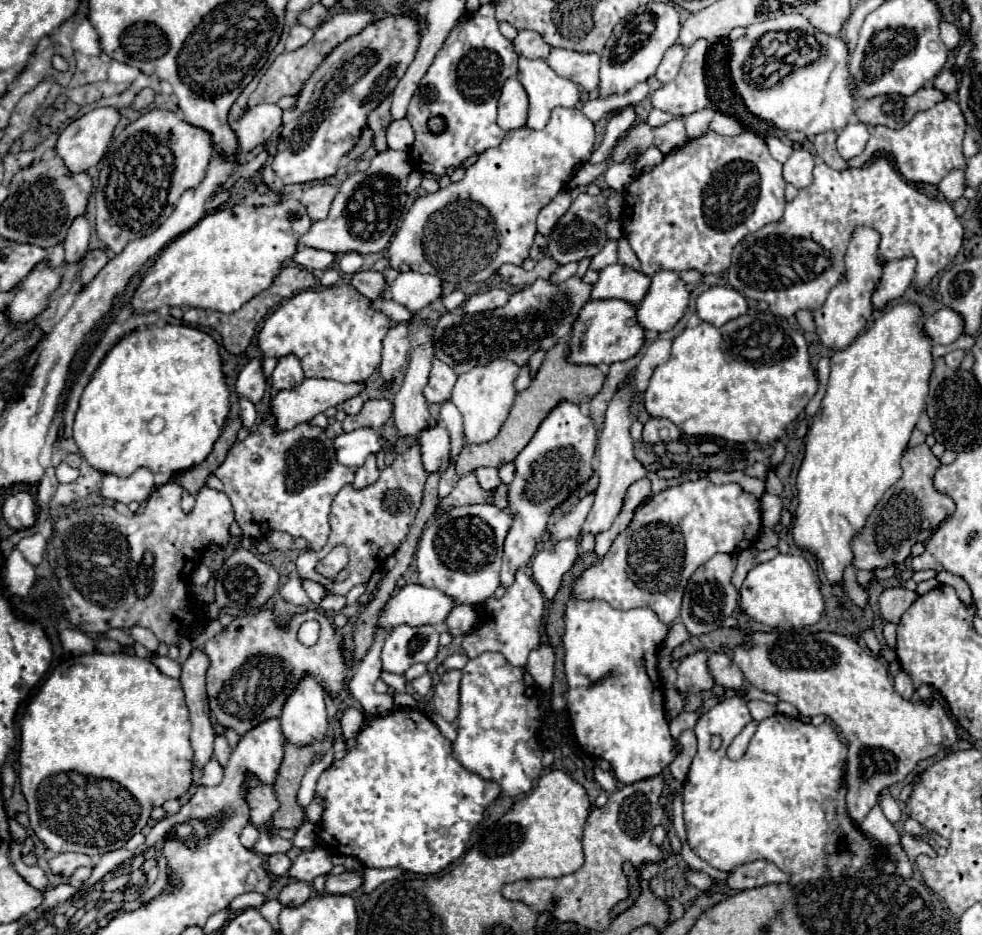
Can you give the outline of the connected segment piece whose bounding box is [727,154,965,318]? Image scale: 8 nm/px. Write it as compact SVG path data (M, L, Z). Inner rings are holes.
M885 154L875 156L871 164L867 162L861 168L847 170L833 170L825 162L817 162L813 178L811 186L801 188L797 198L787 202L783 214L789 216L745 236L733 250L733 262L727 272L729 284L745 298L765 300L775 316L789 318L797 310L815 310L825 302L829 290L845 270L843 254L855 226L873 226L881 232L881 262L915 256L915 282L921 288L951 264L961 250L965 230L951 204L931 200L907 184L893 160ZM799 240L813 240L831 254L831 262L823 272L815 272L807 266L811 252L799 250Z

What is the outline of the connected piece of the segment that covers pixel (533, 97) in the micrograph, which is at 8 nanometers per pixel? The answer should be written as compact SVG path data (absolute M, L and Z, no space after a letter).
M521 56L517 78L529 94L527 128L543 130L553 108L573 108L579 104L577 84L553 72L545 60L529 60Z

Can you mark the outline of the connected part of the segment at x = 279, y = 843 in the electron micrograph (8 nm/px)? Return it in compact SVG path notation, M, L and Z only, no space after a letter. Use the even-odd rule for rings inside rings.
M261 834L261 838L257 840L257 844L253 846L253 850L257 850L259 854L263 856L269 856L269 854L277 854L277 852L289 852L293 848L293 842L291 840L285 840L277 834Z

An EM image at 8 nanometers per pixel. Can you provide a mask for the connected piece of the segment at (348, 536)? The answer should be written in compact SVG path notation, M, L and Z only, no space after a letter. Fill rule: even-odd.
M413 444L411 448L401 452L393 460L393 464L381 472L379 480L375 484L371 484L369 488L355 490L351 484L341 488L331 504L329 540L319 552L303 550L299 554L299 558L297 558L299 576L323 584L329 590L329 594L347 594L355 584L367 582L371 578L373 570L377 566L381 566L387 560L387 556L393 554L397 550L397 546L401 544L401 540L405 538L405 534L411 526L411 520L413 520L417 508L421 506L421 494L423 494L425 480L427 480L427 472L421 462L421 446ZM395 492L403 492L403 494L407 494L407 498L393 498ZM335 544L345 544L349 550L349 578L339 584L331 582L331 580L323 580L315 572L317 560L327 556Z

